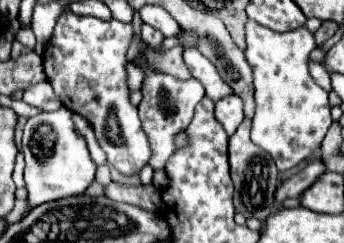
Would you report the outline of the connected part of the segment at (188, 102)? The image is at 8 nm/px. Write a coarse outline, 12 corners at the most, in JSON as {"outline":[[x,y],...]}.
{"outline":[[146,72],[138,106],[152,146],[152,170],[174,154],[194,106],[198,80]]}

